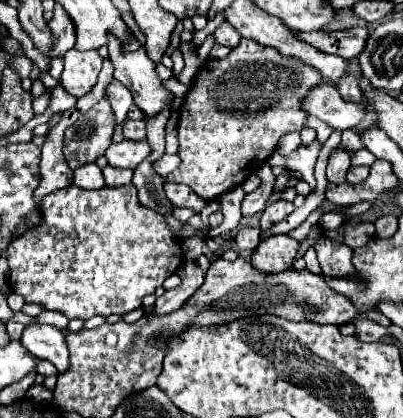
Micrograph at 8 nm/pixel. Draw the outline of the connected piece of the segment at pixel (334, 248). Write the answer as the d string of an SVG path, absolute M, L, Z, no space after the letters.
M321 235L321 239L317 239L315 251L325 277L343 279L355 275L355 267L351 263L351 249L345 243L335 243Z

